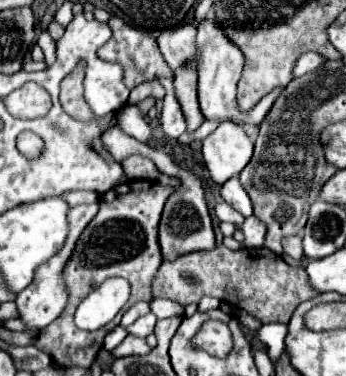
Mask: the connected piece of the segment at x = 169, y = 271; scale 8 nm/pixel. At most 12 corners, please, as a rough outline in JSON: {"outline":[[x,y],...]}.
{"outline":[[262,249],[162,263],[154,297],[204,295],[260,323],[288,323],[312,297],[302,267]]}

